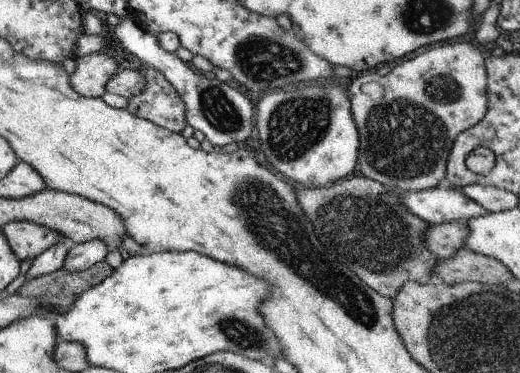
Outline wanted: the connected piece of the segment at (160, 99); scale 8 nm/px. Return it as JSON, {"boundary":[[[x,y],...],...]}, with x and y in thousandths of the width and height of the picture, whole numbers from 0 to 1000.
{"boundary":[[[271,169],[271,180],[265,188],[275,198],[275,206],[281,206],[281,236],[265,257],[248,265],[244,292],[258,311],[287,322],[290,330],[327,354],[346,357],[362,330],[356,319],[356,279],[337,244],[337,236],[306,188],[288,174]]]}

